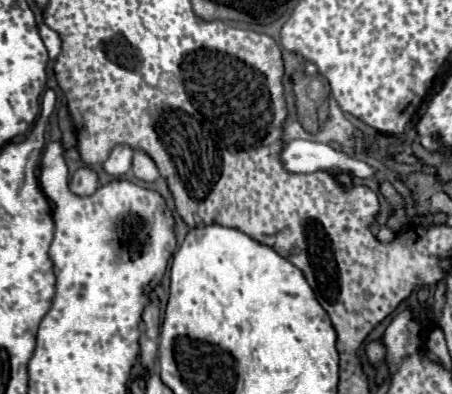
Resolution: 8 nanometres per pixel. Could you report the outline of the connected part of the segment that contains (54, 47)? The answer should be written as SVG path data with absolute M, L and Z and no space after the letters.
M42 24L40 26L40 38L42 38L42 42L44 42L46 50L48 50L50 60L54 60L58 56L58 52L60 52L60 38L58 38L58 34Z

